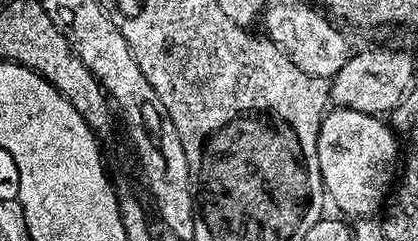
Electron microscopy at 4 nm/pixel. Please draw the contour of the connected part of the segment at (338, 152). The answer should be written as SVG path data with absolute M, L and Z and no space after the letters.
M334 107L332 110L326 111L325 115L321 118L321 129L319 130L319 134L317 135L317 157L319 158L319 170L321 171L321 180L325 184L325 191L327 193L328 199L331 201L332 207L333 204L338 208L341 213L349 218L362 218L362 217L372 217L375 212L379 211L381 208L381 203L385 200L385 195L390 195L391 185L395 180L395 172L393 176L393 163L398 163L399 160L399 152L397 156L397 141L399 141L399 136L393 129L390 127L388 123L380 115L373 115L371 113L360 113L358 110L351 109L343 109Z

